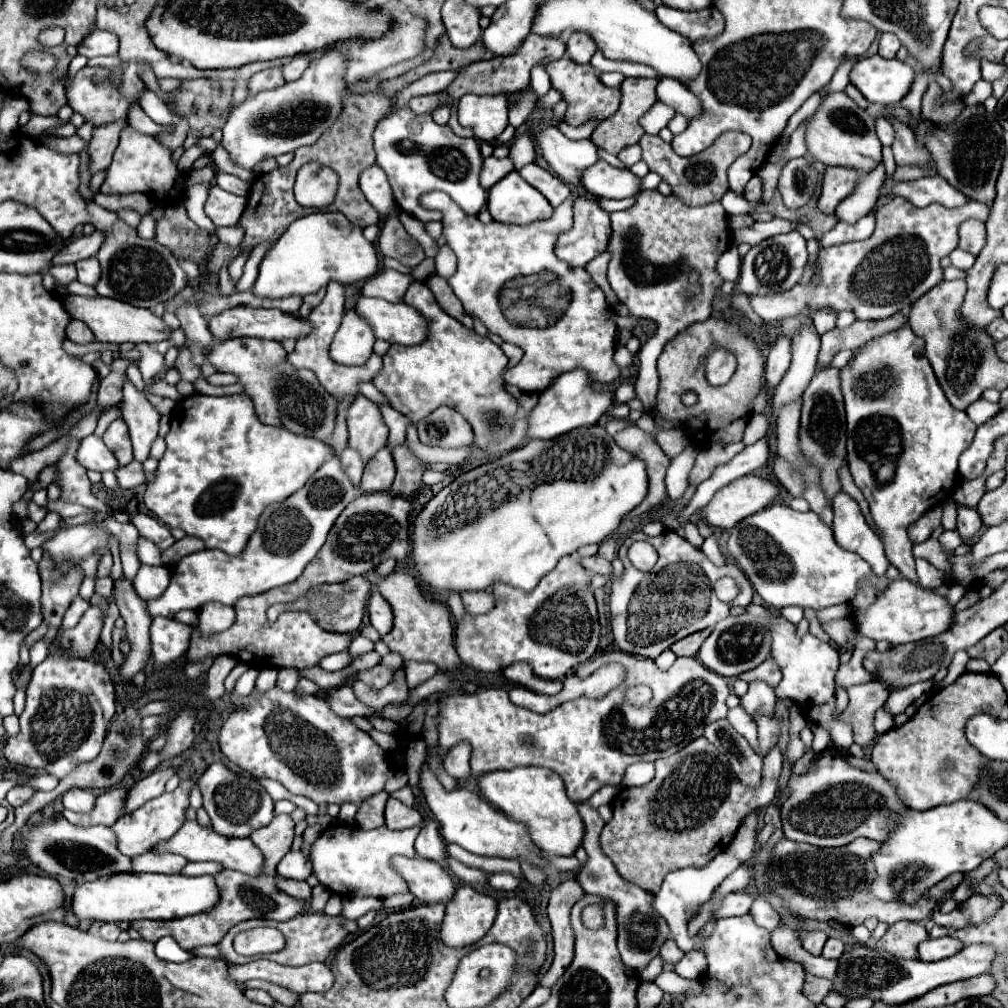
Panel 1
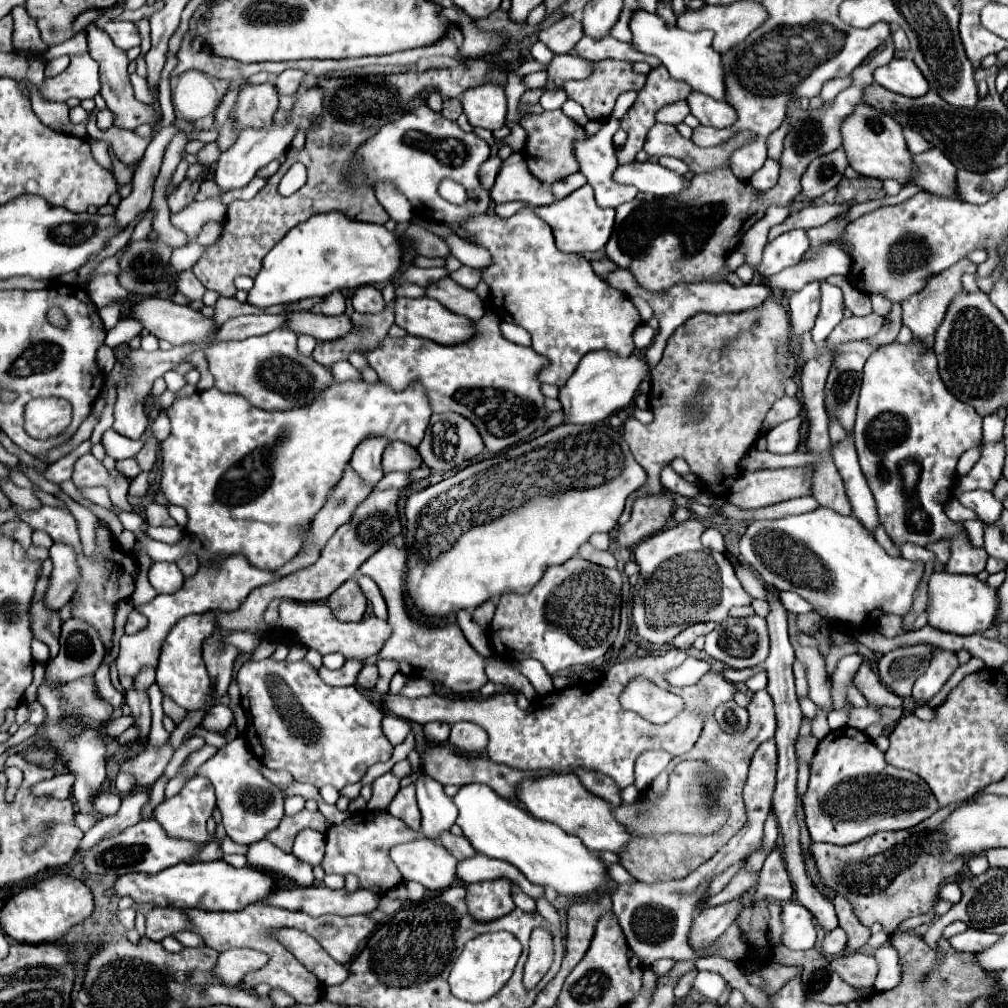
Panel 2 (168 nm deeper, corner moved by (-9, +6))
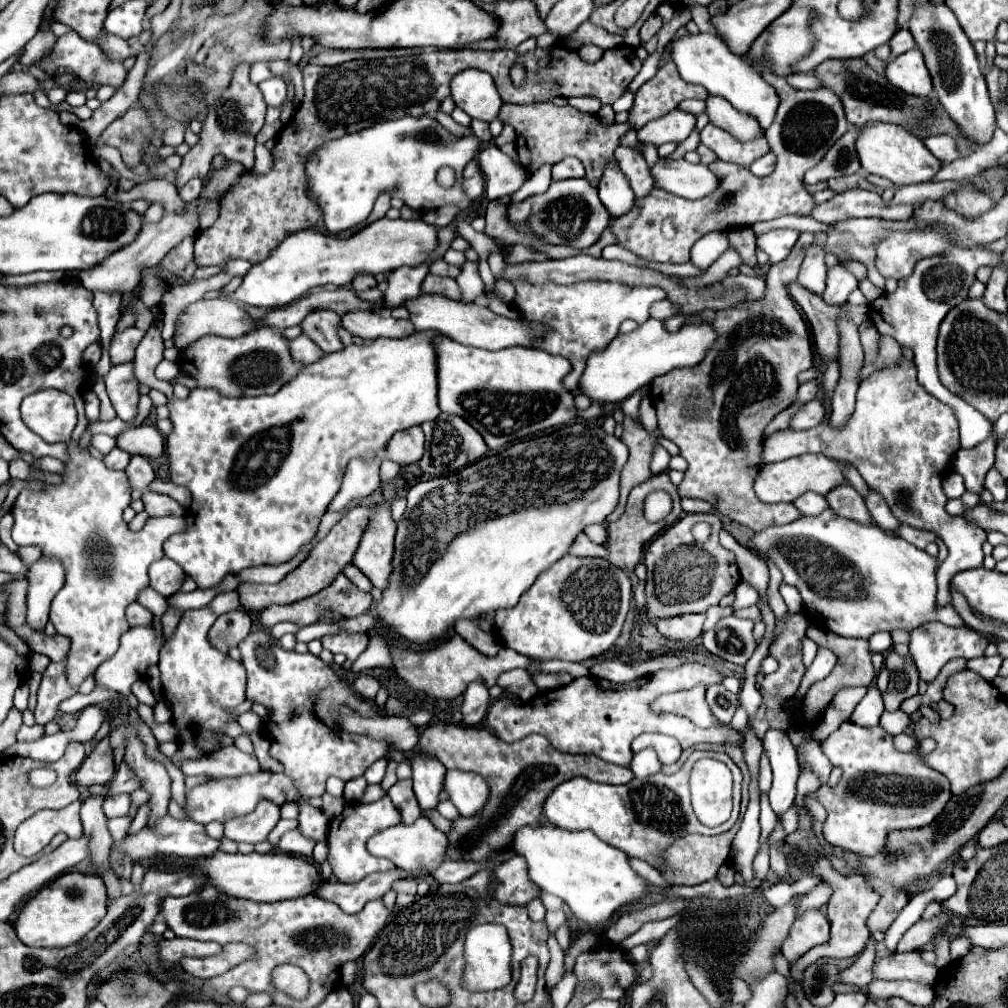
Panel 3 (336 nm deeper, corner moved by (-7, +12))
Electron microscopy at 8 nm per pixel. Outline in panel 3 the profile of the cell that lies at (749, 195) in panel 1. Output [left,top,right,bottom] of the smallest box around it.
[750,153,776,177]

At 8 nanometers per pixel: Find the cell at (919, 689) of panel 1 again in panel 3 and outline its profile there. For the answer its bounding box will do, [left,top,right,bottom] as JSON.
[910,623,988,681]

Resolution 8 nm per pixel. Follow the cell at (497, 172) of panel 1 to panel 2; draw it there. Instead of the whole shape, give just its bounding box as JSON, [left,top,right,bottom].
[478,155,502,189]

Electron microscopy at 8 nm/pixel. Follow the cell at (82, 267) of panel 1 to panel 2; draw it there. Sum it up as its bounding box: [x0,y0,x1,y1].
[88,273,126,307]

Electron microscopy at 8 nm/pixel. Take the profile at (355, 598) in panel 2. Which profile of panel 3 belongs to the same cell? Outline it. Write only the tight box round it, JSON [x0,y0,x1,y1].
[258,573,372,629]

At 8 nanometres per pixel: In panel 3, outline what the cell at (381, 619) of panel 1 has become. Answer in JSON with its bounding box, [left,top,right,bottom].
[342,563,372,591]

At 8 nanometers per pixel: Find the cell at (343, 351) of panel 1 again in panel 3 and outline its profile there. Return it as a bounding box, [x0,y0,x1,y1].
[352,273,376,291]

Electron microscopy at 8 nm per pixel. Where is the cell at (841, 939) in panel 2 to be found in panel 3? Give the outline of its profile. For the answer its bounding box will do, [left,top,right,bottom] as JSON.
[782,909,830,963]

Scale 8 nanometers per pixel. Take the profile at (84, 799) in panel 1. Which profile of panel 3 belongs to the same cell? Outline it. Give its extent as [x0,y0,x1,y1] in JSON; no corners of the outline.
[104,795,130,817]

